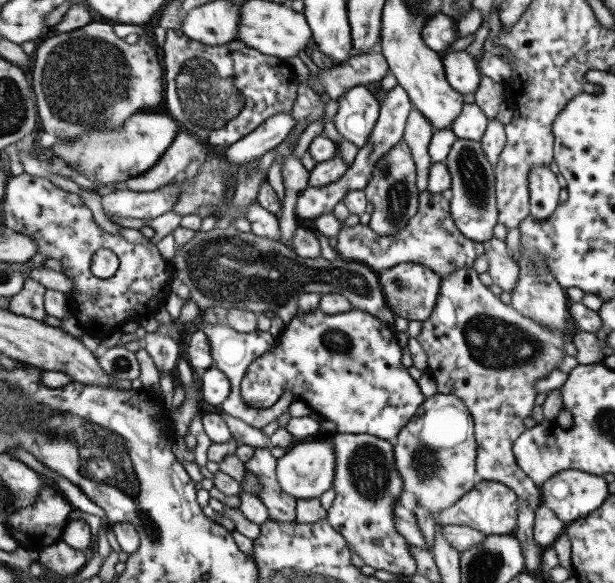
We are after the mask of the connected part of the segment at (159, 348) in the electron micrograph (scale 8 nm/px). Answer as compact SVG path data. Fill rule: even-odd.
M148 336L143 348L152 359L158 372L166 372L175 380L177 378L176 362L178 361L178 345L166 337Z

